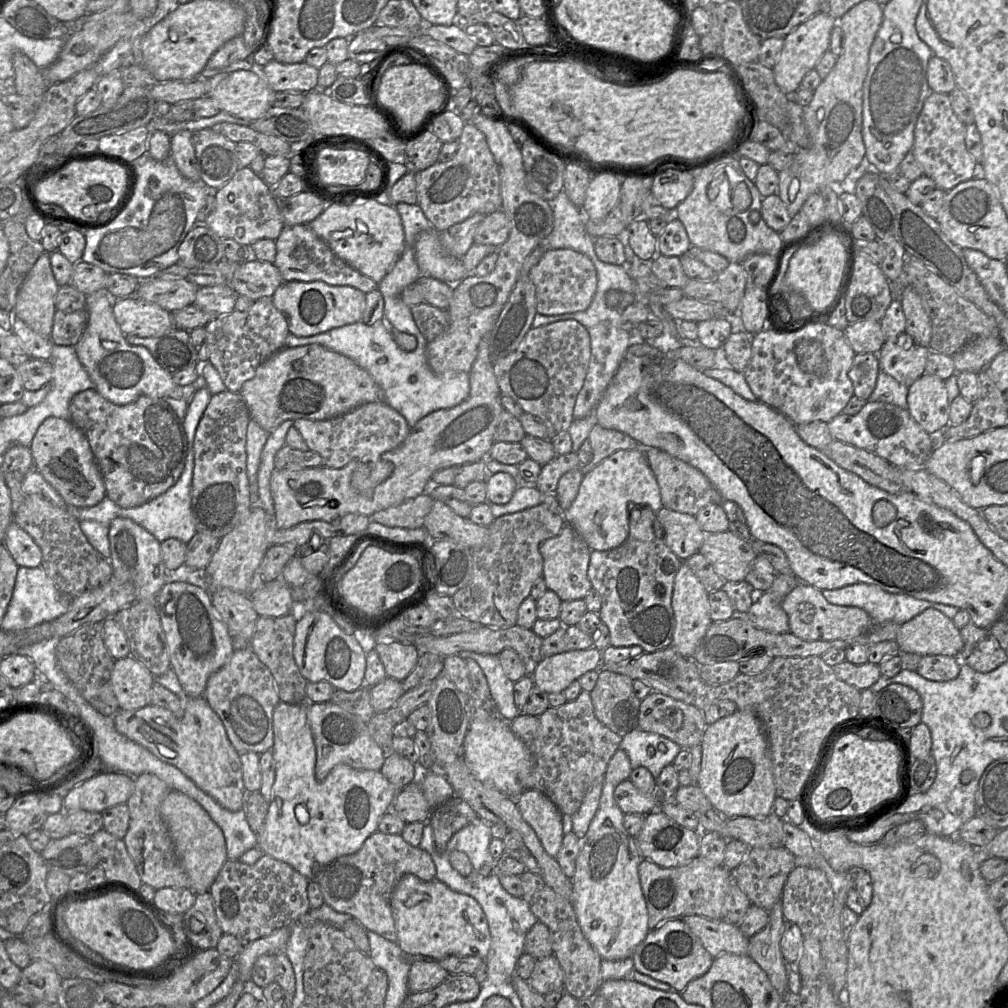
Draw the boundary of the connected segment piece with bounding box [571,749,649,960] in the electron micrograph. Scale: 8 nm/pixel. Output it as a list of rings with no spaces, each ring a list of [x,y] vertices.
[[[617,749],[605,771],[599,807],[586,836],[581,839],[581,850],[571,879],[572,906],[578,924],[603,960],[631,957],[649,932],[648,911],[638,875],[638,866],[643,857],[635,838],[625,830],[625,814],[614,799],[615,788],[629,779],[631,771],[627,753]]]

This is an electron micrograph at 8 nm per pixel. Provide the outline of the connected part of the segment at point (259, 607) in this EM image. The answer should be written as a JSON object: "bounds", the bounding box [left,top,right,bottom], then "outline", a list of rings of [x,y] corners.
{"bounds":[248,578,293,617],"outline":[[[281,578],[248,595],[259,616],[281,617],[289,614],[293,605],[290,588]]]}

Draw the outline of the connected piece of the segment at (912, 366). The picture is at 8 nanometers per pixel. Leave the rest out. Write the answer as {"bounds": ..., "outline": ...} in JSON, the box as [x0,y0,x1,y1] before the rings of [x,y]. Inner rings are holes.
{"bounds":[877,331,929,387],"outline":[[[905,331],[886,339],[877,353],[879,370],[892,376],[899,383],[910,387],[925,374],[929,347],[920,346]]]}

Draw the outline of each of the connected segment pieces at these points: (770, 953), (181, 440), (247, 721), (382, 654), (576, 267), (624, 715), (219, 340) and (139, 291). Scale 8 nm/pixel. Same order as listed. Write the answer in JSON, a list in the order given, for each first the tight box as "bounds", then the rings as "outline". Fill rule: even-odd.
[{"bounds":[747,899,788,995],"outline":[[[781,899],[769,911],[766,926],[749,938],[747,955],[767,974],[776,991],[783,995],[788,990],[788,967],[780,950],[784,926]]]},{"bounds":[69,389,187,508],"outline":[[[87,389],[73,396],[69,411],[70,420],[83,431],[89,441],[104,480],[106,496],[121,508],[141,506],[178,482],[186,463],[187,435],[183,420],[164,398],[141,396],[131,403],[116,405],[95,389]]]},{"bounds":[203,647,280,755],"outline":[[[251,647],[237,649],[233,652],[226,664],[208,678],[203,696],[221,719],[228,739],[239,754],[255,752],[260,755],[272,749],[274,743],[273,712],[280,700],[270,670],[258,659]]]},{"bounds":[375,641,420,681],"outline":[[[390,641],[377,643],[375,649],[387,677],[403,681],[414,669],[420,650],[413,643]]]},{"bounds":[528,249,597,316],"outline":[[[572,249],[547,250],[528,274],[536,289],[536,311],[546,316],[586,310],[597,289],[597,272],[586,255]]]},{"bounds":[590,669,641,737],"outline":[[[599,669],[595,687],[590,691],[597,719],[614,733],[624,737],[638,727],[641,700],[633,690],[633,680],[628,676]]]},{"bounds":[206,298,289,392],"outline":[[[271,298],[256,300],[246,311],[212,318],[206,326],[208,362],[217,370],[226,389],[240,392],[242,385],[252,379],[257,368],[274,353],[285,347],[289,334],[286,317],[274,306]]]},{"bounds":[133,279,198,312],"outline":[[[184,279],[140,280],[133,296],[155,303],[163,309],[174,312],[194,304],[198,286]]]}]

